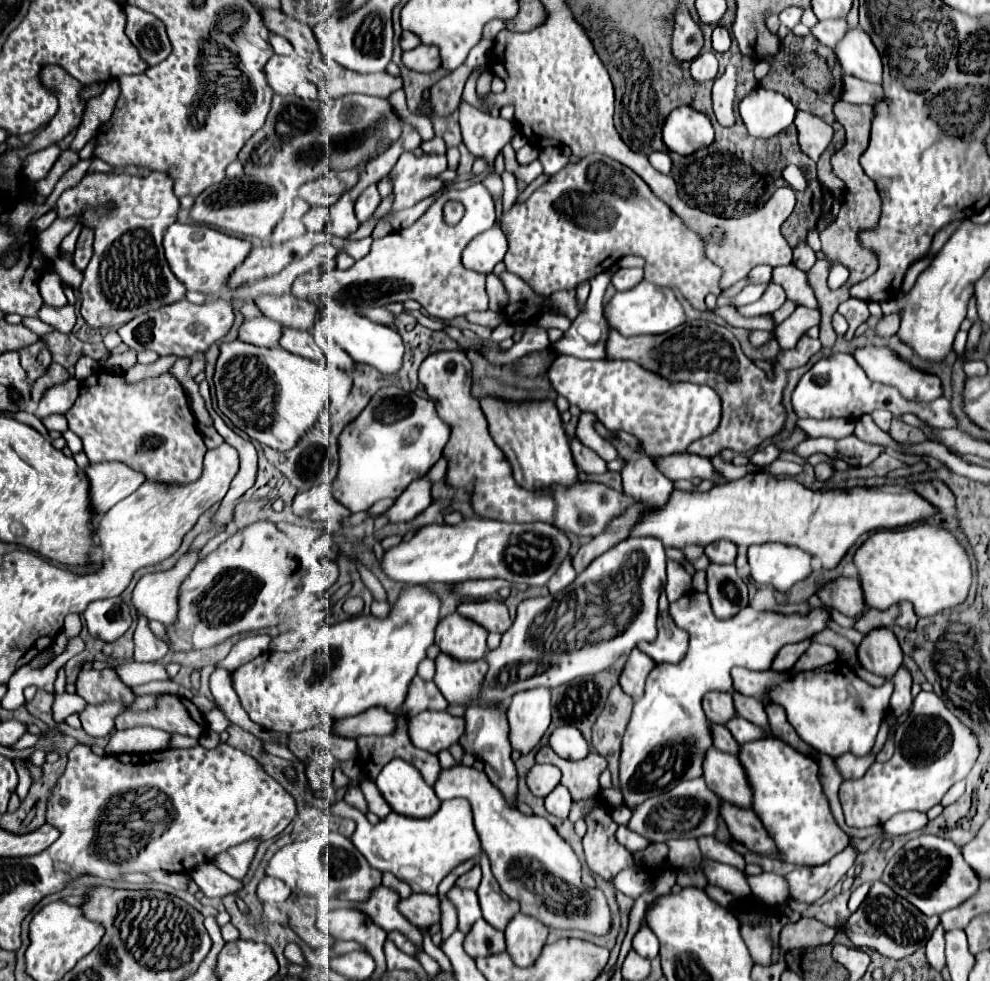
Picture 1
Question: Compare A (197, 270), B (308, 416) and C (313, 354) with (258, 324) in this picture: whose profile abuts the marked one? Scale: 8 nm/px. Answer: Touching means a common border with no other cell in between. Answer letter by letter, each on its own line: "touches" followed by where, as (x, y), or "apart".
A: apart
B: touches (257, 345)
C: touches (281, 337)

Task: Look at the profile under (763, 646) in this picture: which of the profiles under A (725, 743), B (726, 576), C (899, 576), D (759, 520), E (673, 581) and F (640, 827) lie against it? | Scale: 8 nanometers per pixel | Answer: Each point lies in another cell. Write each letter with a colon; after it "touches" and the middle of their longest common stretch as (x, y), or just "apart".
A: touches (713, 735)
B: touches (717, 615)
C: apart
D: apart
E: touches (680, 597)
F: touches (652, 796)

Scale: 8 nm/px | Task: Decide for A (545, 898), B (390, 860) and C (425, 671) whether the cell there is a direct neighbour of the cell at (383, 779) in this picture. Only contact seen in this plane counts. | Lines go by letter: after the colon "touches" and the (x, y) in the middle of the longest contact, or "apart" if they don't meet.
A: touches (436, 794)
B: touches (417, 817)
C: apart

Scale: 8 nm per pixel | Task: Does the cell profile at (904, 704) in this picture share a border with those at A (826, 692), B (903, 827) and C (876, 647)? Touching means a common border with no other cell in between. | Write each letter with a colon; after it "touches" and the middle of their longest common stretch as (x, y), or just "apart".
A: touches (890, 697)
B: apart
C: touches (897, 672)

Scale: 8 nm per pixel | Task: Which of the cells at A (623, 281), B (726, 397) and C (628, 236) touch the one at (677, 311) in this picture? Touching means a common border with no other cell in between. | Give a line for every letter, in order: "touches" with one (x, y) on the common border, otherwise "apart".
A: touches (631, 287)
B: touches (645, 333)
C: touches (661, 285)

